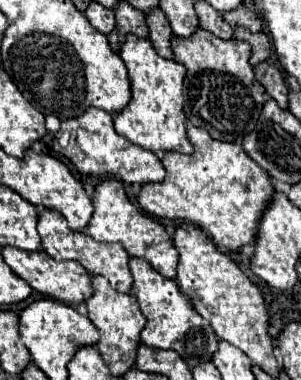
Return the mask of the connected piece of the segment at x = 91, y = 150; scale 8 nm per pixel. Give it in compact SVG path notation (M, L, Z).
M92 107L74 119L62 121L60 129L56 131L56 135L52 139L52 149L56 153L68 157L80 173L110 175L114 179L120 179L126 183L140 183L140 185L156 183L156 181L164 179L164 167L162 167L158 155L154 155L152 151L146 151L138 145L132 145L124 137L116 135L112 119L114 119L114 115Z

